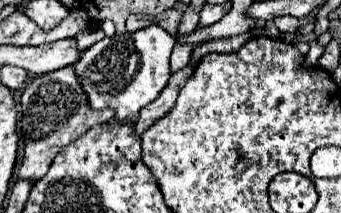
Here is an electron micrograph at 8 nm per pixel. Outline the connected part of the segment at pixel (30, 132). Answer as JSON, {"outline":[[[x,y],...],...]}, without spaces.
{"outline":[[[62,68],[50,74],[36,76],[22,92],[20,98],[22,104],[22,134],[24,134],[24,160],[18,172],[18,178],[28,178],[36,182],[44,176],[44,172],[50,168],[54,156],[80,138],[84,132],[88,132],[92,126],[108,122],[114,118],[114,112],[98,110],[94,112],[86,100],[86,92],[82,90],[82,84],[78,76],[74,74],[74,68]]]}

